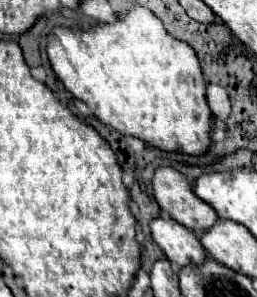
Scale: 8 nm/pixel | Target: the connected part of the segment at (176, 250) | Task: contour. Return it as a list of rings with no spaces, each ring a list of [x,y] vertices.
[[[159,215],[151,219],[149,229],[153,241],[161,247],[165,257],[171,263],[177,263],[179,267],[183,267],[185,263],[199,263],[207,257],[197,235],[187,227],[179,225],[177,221],[173,221],[171,217]]]

